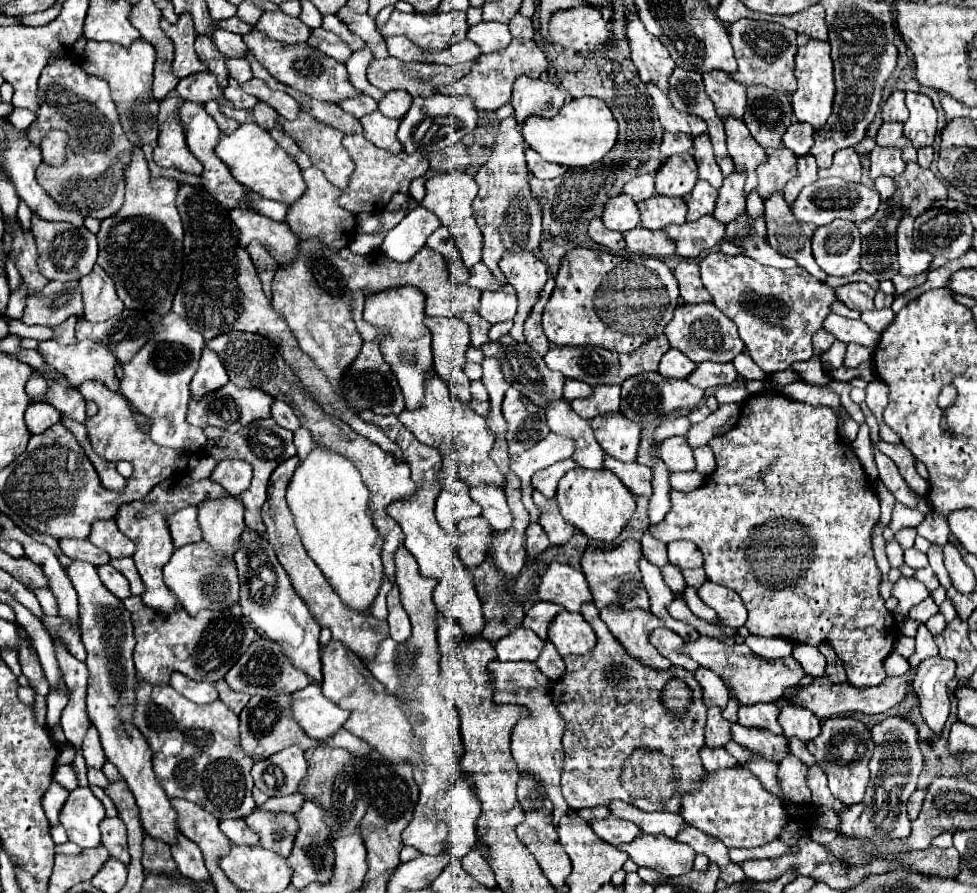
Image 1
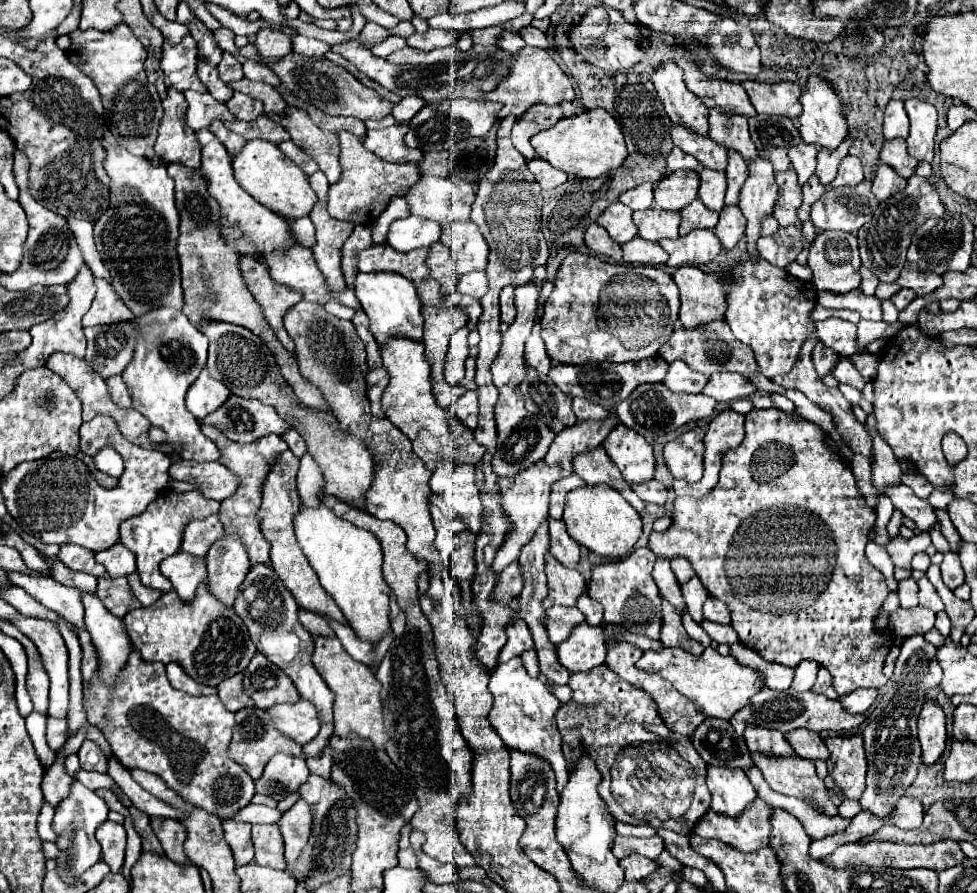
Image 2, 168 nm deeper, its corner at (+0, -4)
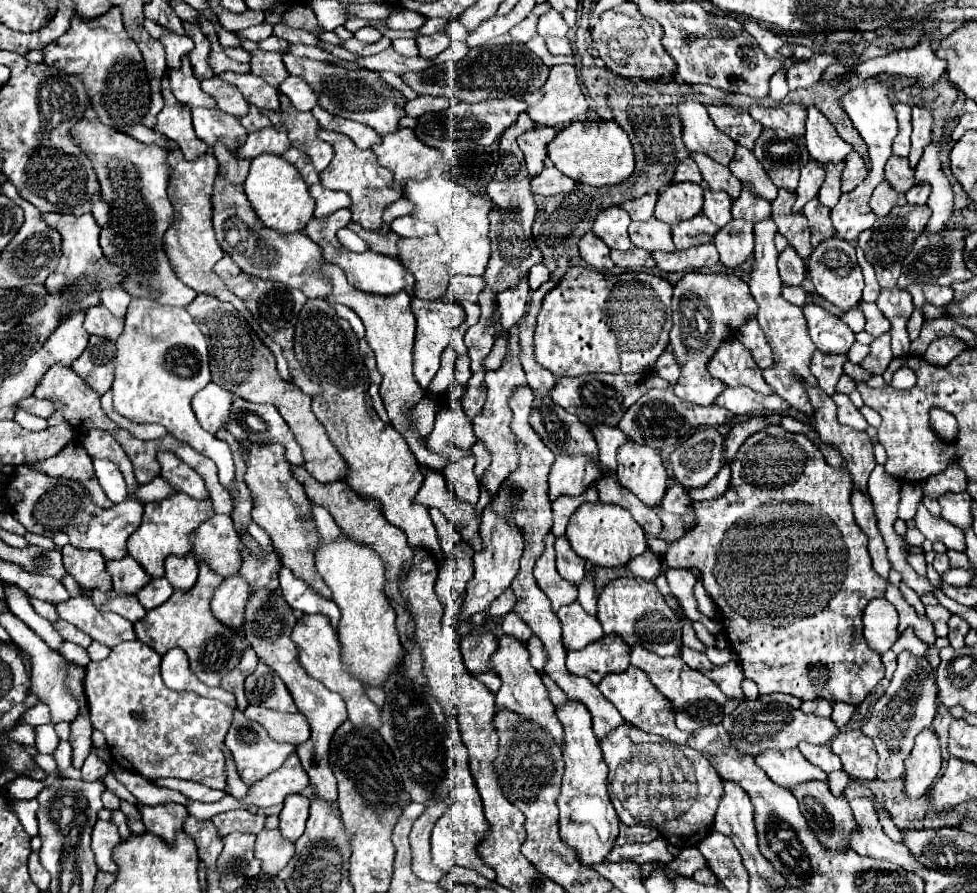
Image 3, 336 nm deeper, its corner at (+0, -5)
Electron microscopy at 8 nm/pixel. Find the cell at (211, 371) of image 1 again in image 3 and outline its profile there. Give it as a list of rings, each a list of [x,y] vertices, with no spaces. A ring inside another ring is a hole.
[[[209,383],[207,387],[195,393],[191,405],[205,431],[215,433],[223,427],[223,423],[227,423],[231,399],[233,399],[233,393],[225,391],[217,383]]]

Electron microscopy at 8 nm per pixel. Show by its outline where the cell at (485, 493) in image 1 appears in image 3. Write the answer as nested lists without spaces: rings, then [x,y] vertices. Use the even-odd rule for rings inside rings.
[[[471,455],[471,457],[451,463],[449,469],[445,471],[445,479],[453,487],[455,495],[461,501],[467,501],[471,505],[475,505],[479,499],[479,483],[473,475],[473,465],[475,465],[475,459]]]

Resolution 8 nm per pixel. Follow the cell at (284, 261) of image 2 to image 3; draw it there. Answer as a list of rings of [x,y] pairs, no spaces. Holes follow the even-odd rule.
[[[319,263],[319,269],[321,269],[321,277],[325,277],[331,283],[331,293],[325,297],[325,301],[329,301],[331,305],[335,305],[335,303],[347,305],[349,309],[353,309],[361,317],[361,321],[363,321],[363,325],[367,329],[365,337],[367,337],[369,347],[373,349],[373,353],[377,357],[377,369],[383,375],[379,393],[381,393],[383,405],[387,409],[387,415],[391,419],[391,425],[407,439],[409,449],[417,451],[415,459],[423,467],[431,467],[433,471],[443,473],[445,467],[449,467],[451,461],[447,457],[439,455],[439,453],[429,451],[427,445],[425,445],[425,437],[415,433],[409,427],[411,423],[407,419],[407,411],[411,411],[423,399],[423,391],[421,391],[421,387],[419,387],[419,383],[415,381],[415,375],[413,375],[415,317],[411,313],[411,299],[409,299],[409,295],[405,295],[405,291],[401,295],[393,295],[393,299],[381,299],[379,295],[365,295],[363,291],[357,291],[353,285],[347,283],[347,277],[341,271],[341,267],[331,265],[331,263]]]

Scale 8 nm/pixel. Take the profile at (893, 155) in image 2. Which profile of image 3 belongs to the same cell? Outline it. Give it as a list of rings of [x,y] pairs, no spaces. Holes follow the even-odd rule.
[[[891,155],[885,165],[885,179],[899,193],[905,193],[913,185],[913,169],[909,167],[905,157]]]

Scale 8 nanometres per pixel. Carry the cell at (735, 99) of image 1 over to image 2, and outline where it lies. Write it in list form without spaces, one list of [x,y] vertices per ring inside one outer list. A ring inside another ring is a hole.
[[[719,108],[709,110],[709,138],[721,144],[725,150],[737,150],[745,162],[753,162],[757,150],[749,138],[747,120],[743,116],[725,114]]]

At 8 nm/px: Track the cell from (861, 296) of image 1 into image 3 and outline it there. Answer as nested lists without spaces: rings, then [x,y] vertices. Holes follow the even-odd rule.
[[[861,301],[859,307],[861,307],[861,311],[863,311],[865,319],[867,319],[867,325],[865,325],[867,333],[871,333],[873,337],[879,337],[881,333],[889,331],[891,323],[889,323],[889,319],[885,319],[885,315],[881,315],[881,311],[879,311],[879,307],[875,303]]]

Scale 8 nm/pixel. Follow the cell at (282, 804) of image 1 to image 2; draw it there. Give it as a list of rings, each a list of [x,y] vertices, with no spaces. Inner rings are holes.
[[[249,804],[245,808],[241,808],[237,814],[233,814],[233,818],[229,820],[235,820],[235,822],[247,822],[247,824],[273,824],[273,822],[279,822],[281,818],[281,812],[277,808],[267,808],[267,806],[257,806],[257,804]]]

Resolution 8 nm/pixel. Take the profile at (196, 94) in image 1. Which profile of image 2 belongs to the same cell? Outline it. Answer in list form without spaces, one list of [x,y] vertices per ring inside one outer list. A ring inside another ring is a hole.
[[[187,90],[185,92],[185,98],[189,102],[189,108],[187,108],[187,126],[191,130],[203,130],[203,128],[209,128],[209,124],[213,120],[233,120],[233,114],[229,112],[229,108],[221,102],[215,102],[215,98],[205,92],[205,94],[199,94],[199,92],[193,92],[193,90]]]

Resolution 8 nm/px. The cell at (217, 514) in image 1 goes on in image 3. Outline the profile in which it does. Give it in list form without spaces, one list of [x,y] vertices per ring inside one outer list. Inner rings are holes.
[[[239,573],[229,575],[215,589],[211,599],[211,611],[225,625],[241,629],[247,597],[249,597],[249,583],[245,583],[245,579]]]

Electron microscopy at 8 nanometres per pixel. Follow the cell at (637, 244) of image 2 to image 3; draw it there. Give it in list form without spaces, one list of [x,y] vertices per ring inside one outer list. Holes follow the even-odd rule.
[[[631,247],[629,251],[613,249],[611,259],[617,267],[627,269],[627,271],[641,271],[641,269],[653,269],[655,267],[653,255],[645,249],[639,249],[639,247]]]

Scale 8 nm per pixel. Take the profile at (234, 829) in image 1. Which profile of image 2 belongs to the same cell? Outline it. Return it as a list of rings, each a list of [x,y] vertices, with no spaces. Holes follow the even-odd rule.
[[[223,822],[225,828],[225,840],[233,852],[235,864],[245,866],[253,862],[253,842],[251,842],[251,826],[241,822]]]

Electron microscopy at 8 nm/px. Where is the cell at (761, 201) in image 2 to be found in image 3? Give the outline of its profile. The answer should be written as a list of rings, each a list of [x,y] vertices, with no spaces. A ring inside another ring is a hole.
[[[771,217],[755,223],[755,251],[753,251],[753,271],[751,271],[751,279],[749,279],[749,289],[751,289],[755,303],[759,305],[757,321],[761,323],[761,329],[765,331],[765,337],[769,339],[769,345],[773,347],[773,355],[775,355],[775,363],[777,363],[777,367],[763,371],[763,377],[777,395],[781,395],[783,399],[789,401],[789,405],[793,409],[797,409],[805,415],[813,415],[813,405],[809,403],[805,389],[801,387],[801,379],[807,379],[809,383],[817,385],[817,381],[811,377],[811,371],[809,371],[809,361],[815,351],[815,345],[807,335],[807,323],[803,317],[803,309],[791,305],[781,295],[783,281],[777,271],[777,249],[773,243],[775,233],[777,233],[777,225]]]

